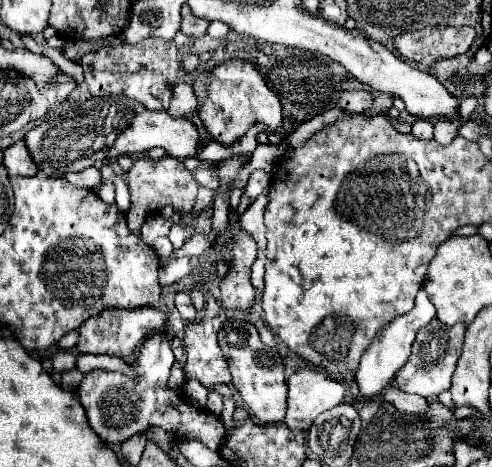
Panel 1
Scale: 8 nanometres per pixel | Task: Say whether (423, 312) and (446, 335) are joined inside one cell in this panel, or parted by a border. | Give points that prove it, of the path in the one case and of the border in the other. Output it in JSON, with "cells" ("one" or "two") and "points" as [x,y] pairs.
{"cells":"two","points":[[393,382],[399,368],[402,368],[403,364],[407,363],[411,355],[412,345],[417,332],[436,317]]}

